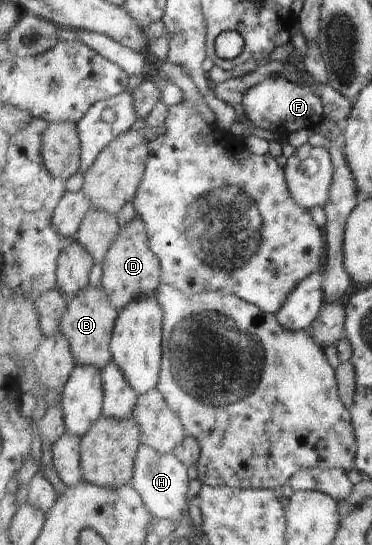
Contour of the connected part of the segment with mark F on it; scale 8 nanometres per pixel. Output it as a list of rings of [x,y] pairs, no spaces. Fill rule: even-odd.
[[[286,77],[271,78],[256,85],[247,95],[244,105],[245,117],[255,127],[280,135],[290,135],[301,129],[316,131],[325,121],[324,103],[310,85],[297,83]]]

